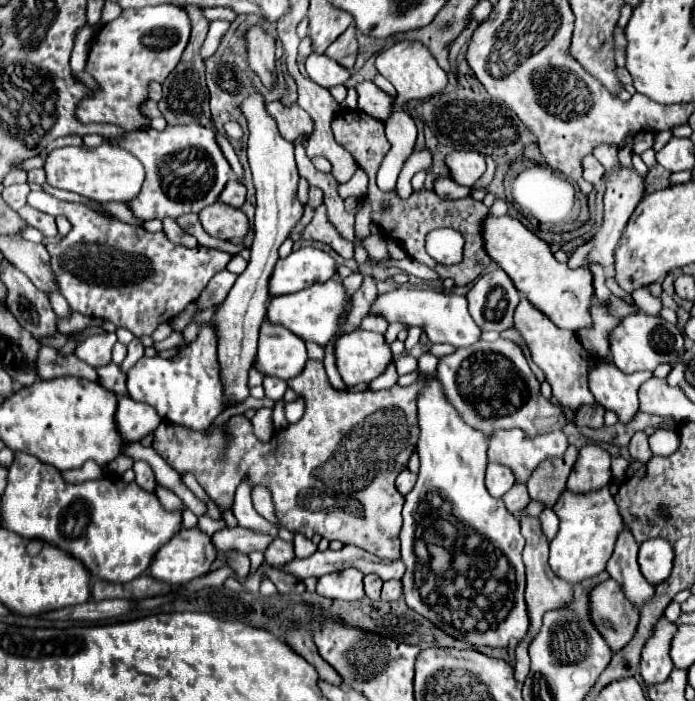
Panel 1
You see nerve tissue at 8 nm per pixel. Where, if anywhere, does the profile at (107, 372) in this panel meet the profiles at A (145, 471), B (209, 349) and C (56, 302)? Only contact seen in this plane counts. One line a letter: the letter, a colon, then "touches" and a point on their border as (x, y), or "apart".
A: apart
B: touches (125, 383)
C: apart

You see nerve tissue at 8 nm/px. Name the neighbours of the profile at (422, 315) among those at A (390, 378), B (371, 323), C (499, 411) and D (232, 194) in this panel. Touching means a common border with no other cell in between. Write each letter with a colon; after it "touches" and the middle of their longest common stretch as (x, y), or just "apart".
A: apart
B: touches (378, 315)
C: touches (469, 345)
D: apart

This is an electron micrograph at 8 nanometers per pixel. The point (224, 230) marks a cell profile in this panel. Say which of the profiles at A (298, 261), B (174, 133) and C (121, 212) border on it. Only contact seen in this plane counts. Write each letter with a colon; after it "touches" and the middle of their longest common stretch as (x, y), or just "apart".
A: apart
B: touches (207, 205)
C: apart

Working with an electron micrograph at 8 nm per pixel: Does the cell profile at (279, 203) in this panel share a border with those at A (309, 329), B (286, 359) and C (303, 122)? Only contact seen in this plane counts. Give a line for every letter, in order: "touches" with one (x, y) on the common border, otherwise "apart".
A: touches (267, 307)
B: touches (257, 343)
C: touches (276, 125)

